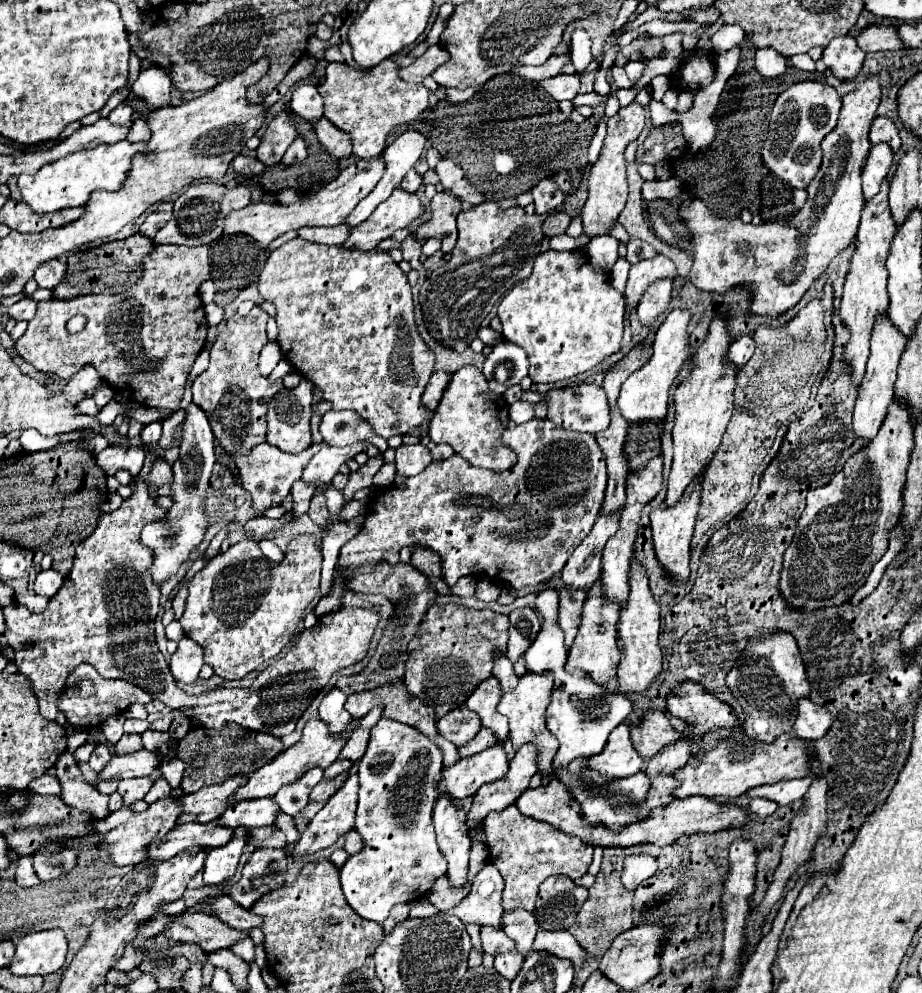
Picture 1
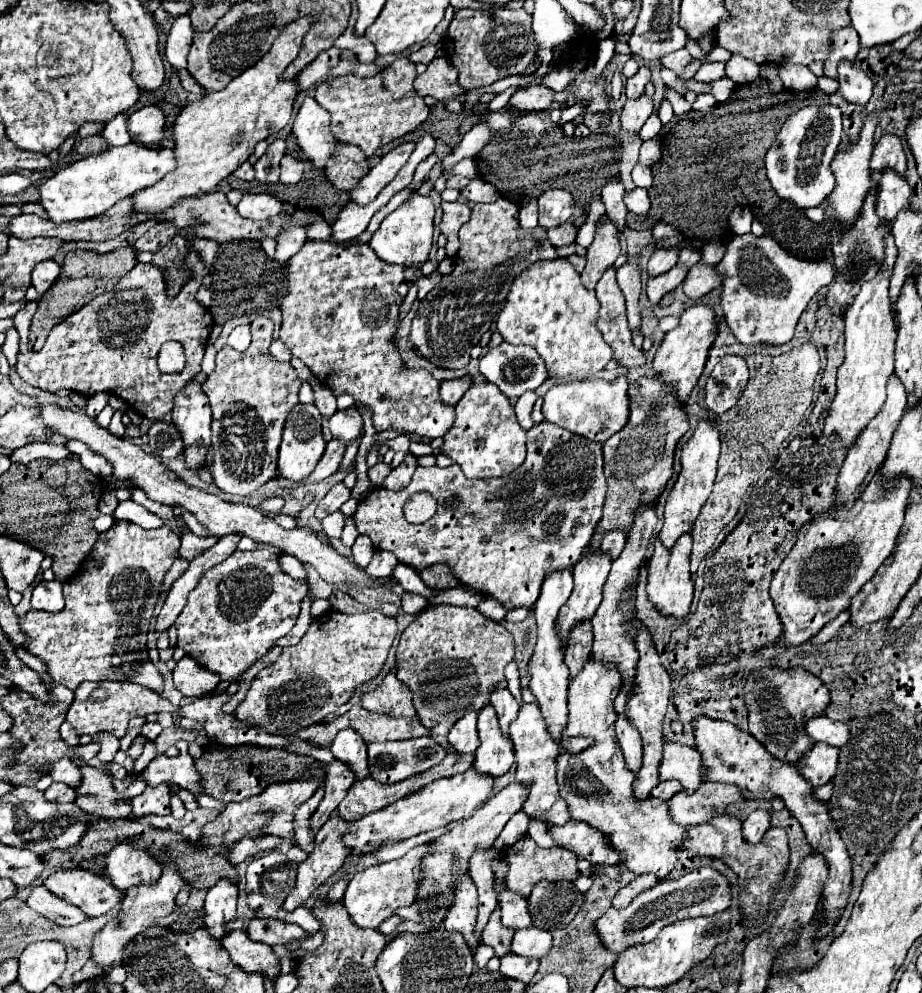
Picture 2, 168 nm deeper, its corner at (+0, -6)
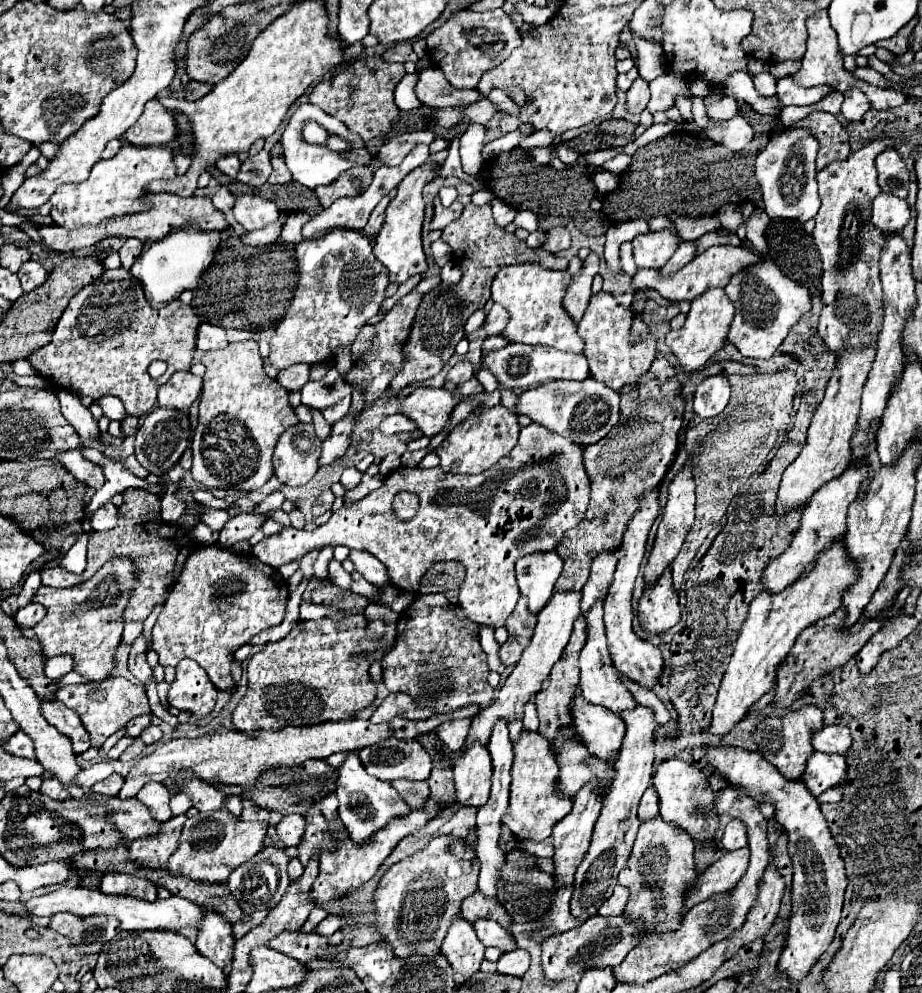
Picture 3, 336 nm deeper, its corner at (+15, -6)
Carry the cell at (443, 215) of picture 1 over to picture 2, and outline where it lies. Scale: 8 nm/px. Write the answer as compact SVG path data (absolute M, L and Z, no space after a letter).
M442 202L442 222L440 222L440 232L448 238L446 242L446 254L454 258L458 254L458 230L460 226L470 218L470 206L464 202Z

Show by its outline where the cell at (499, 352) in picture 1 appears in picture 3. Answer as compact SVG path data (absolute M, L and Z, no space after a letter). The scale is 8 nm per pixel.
M509 344L501 350L493 350L483 360L489 370L495 374L497 382L505 388L527 388L539 382L551 382L551 380L585 380L589 378L589 366L587 358L583 354L569 354L561 350L553 350L547 346L529 346L529 344Z

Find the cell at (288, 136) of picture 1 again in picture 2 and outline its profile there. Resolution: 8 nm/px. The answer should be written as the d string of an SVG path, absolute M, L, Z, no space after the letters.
M276 138L276 140L268 146L266 154L264 154L262 158L258 158L258 162L254 164L256 180L260 180L260 182L270 182L270 184L278 182L278 174L280 174L280 168L278 168L278 166L280 166L280 160L282 160L284 152L286 152L286 142L284 142L282 138Z

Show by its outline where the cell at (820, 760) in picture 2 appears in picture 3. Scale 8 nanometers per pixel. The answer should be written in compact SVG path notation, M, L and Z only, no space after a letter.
M815 752L807 762L803 782L813 796L819 796L829 788L839 786L845 780L845 774L847 774L845 756Z

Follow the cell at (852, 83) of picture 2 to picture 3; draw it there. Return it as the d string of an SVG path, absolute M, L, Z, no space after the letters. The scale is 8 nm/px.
M851 88L851 90L845 92L845 100L843 100L843 106L841 106L841 114L849 122L859 122L869 108L871 108L871 102L867 100L867 96L861 90Z

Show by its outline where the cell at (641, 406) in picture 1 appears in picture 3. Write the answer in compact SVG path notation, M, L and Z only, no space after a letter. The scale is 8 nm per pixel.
M713 288L701 294L691 302L691 312L687 314L687 322L681 330L671 330L667 334L667 346L679 360L679 366L685 372L693 372L701 368L715 352L719 352L727 342L727 332L733 322L733 302L729 302L723 288Z

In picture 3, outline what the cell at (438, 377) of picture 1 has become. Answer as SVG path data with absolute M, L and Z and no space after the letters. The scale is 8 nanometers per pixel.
M461 360L459 364L455 364L449 374L447 374L447 382L453 382L453 384L461 384L469 378L473 378L475 374L475 366L469 362L469 360Z

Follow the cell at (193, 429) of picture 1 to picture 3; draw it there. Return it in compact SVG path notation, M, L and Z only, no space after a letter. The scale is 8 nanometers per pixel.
M175 372L165 386L159 388L159 406L189 410L201 392L201 378L191 372Z

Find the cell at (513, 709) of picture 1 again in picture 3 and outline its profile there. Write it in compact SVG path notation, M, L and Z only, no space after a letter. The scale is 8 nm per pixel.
M521 732L521 738L513 742L515 762L511 768L511 794L509 810L503 818L503 824L519 840L541 842L551 836L553 826L565 818L573 806L573 800L553 794L553 782L557 780L557 760L549 750L549 742L537 732Z

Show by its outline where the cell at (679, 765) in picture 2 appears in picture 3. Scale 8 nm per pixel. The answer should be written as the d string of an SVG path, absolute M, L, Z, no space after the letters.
M665 760L659 764L657 774L653 776L653 786L659 794L661 818L665 822L673 822L683 828L695 842L713 842L719 828L719 816L713 814L715 794L701 770L683 760Z

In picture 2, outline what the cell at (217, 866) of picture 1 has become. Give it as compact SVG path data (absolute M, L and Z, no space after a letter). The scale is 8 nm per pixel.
M222 878L212 888L208 888L204 912L206 912L206 928L212 938L220 940L226 934L222 924L234 918L236 900L238 900L238 886L228 878L226 880Z

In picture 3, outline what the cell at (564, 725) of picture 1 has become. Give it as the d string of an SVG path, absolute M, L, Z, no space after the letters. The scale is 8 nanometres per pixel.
M537 552L519 558L515 564L517 584L523 596L529 598L529 612L539 612L553 596L553 586L563 570L563 558L555 552Z

